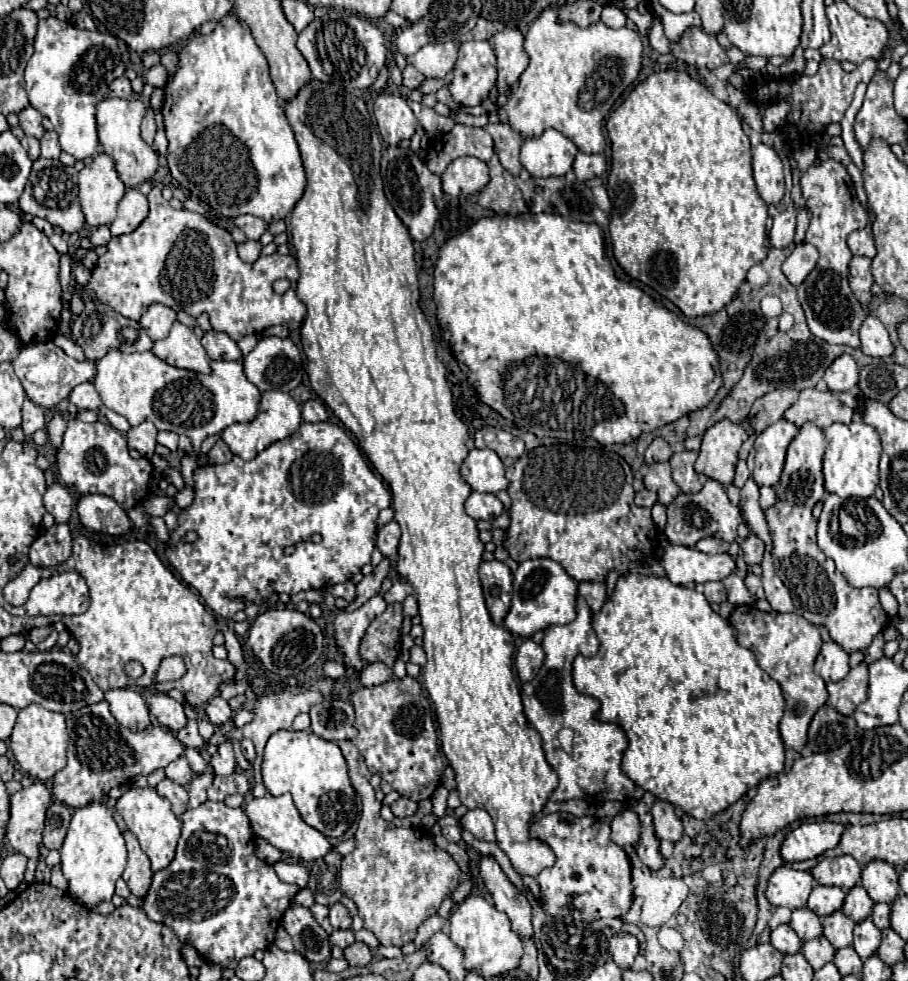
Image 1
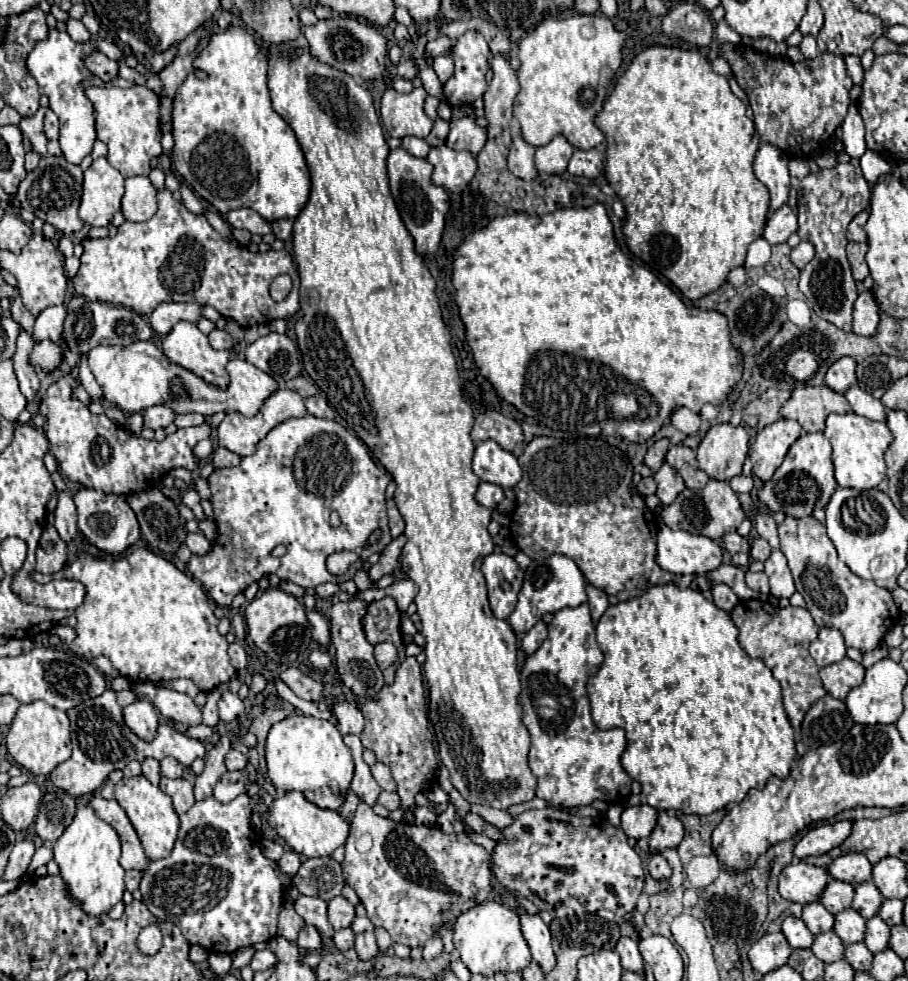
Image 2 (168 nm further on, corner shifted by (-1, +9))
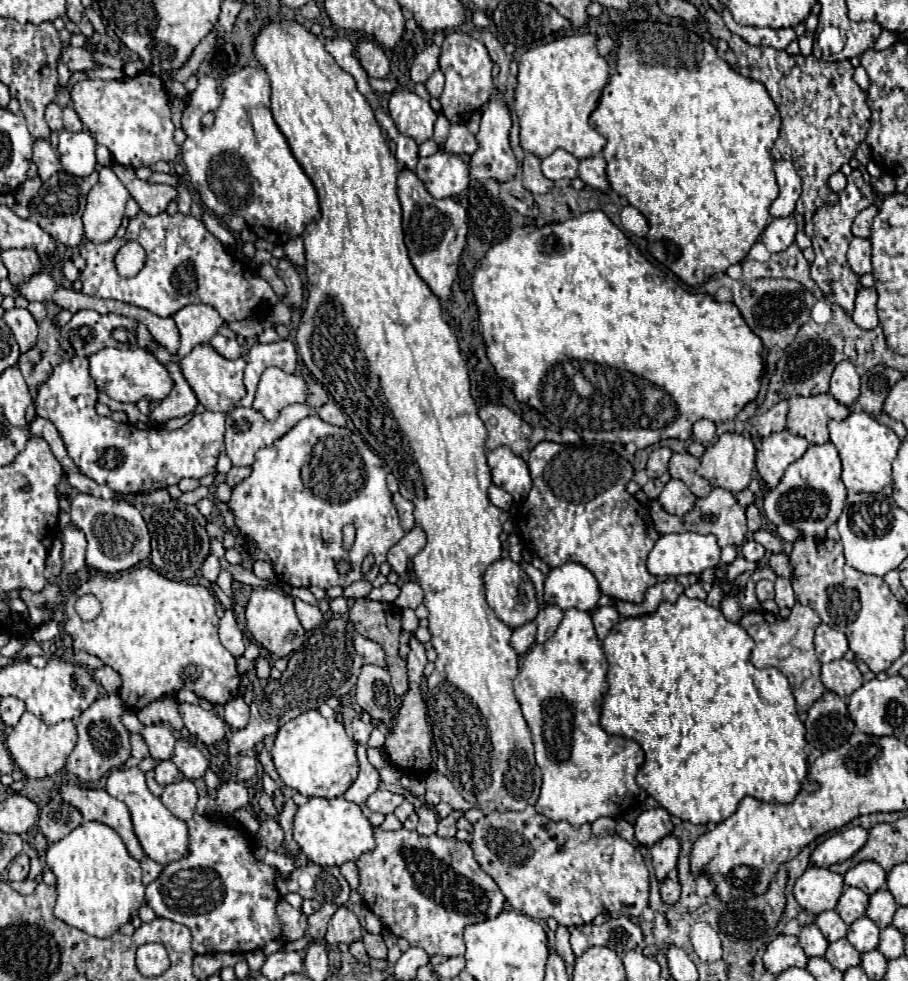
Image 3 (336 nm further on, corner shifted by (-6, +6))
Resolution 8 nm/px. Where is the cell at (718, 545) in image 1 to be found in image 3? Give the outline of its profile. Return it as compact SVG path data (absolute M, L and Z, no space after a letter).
M747 540L743 546L741 546L741 554L745 556L745 560L749 562L757 562L765 556L765 548L761 544L757 544L755 540Z

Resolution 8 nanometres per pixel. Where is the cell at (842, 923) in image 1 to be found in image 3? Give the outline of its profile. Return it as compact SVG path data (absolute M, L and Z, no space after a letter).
M863 916L859 920L855 920L851 926L849 926L849 932L847 932L847 940L863 954L863 952L871 952L879 946L879 928L877 924Z

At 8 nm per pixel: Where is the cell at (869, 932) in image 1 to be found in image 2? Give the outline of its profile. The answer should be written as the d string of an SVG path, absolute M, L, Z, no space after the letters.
M878 915L870 917L866 921L866 937L864 937L866 947L872 953L878 953L888 947L888 939L890 939L890 927Z

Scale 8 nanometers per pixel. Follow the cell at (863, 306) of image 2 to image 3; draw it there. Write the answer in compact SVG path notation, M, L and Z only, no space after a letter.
M873 286L871 288L859 288L857 298L855 298L855 310L851 314L855 324L859 324L859 328L871 330L879 324L875 306L877 306L877 290Z

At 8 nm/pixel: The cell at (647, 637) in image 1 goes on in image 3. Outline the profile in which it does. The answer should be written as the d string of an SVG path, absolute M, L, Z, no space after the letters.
M681 594L673 606L669 602L663 602L655 614L641 618L621 618L621 622L605 638L603 648L609 662L607 670L609 690L603 702L601 726L609 734L635 740L645 750L645 764L637 774L637 784L651 798L655 798L671 816L677 816L691 824L719 824L735 812L739 800L745 796L753 796L769 804L789 804L795 800L795 796L801 790L803 778L807 776L807 754L805 754L805 726L797 716L791 686L777 668L759 670L751 664L751 650L755 648L755 642L751 640L751 636L747 636L747 632L739 624L727 622L719 608L707 606L703 600L693 600Z

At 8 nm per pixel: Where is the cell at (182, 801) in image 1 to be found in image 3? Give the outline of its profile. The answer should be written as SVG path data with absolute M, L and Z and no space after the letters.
M179 780L169 786L165 786L161 802L171 810L173 816L181 820L191 820L195 814L195 804L197 804L197 788L191 780Z

